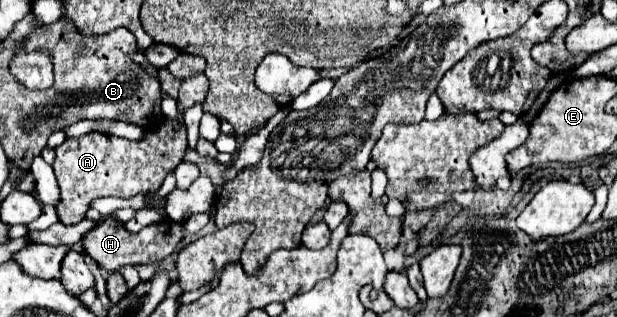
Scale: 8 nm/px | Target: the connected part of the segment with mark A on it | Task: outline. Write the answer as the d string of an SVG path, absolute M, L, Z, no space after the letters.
M163 121L159 127L147 131L143 141L129 141L123 137L111 137L103 133L87 133L81 137L67 137L65 143L55 147L55 163L53 171L61 189L61 203L57 205L57 213L61 223L79 223L89 209L89 203L97 197L133 197L143 191L157 191L169 171L181 163L183 153L187 149L187 137L183 125L175 125L171 121Z

